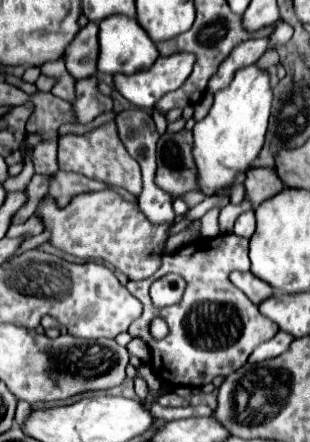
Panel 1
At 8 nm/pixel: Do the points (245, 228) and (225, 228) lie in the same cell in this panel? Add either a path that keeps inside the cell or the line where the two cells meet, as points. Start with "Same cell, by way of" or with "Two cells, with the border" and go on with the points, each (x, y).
Two cells, with the border (233, 233), (236, 220), (244, 212), (247, 212), (248, 210), (253, 210)

